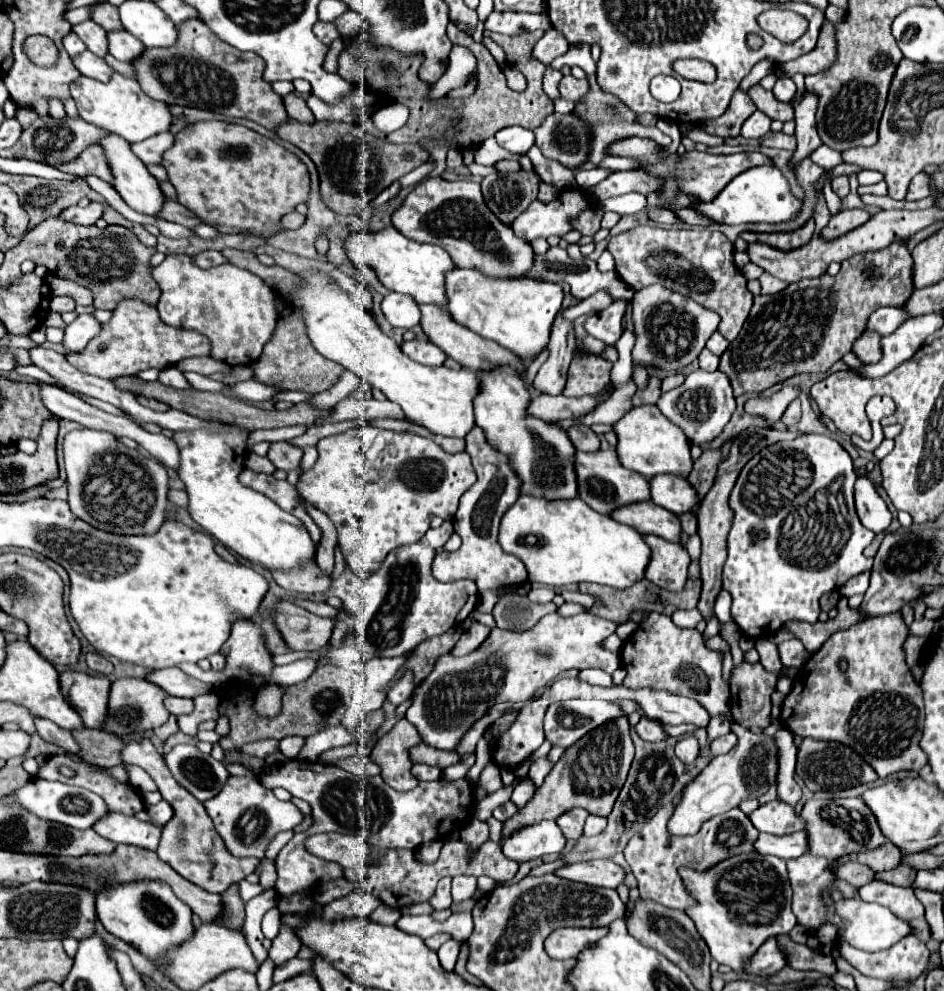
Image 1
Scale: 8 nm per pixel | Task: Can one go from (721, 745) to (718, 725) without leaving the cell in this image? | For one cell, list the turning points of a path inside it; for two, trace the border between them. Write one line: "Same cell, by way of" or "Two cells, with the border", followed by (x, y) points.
Two cells, with the border (710, 744), (715, 739), (717, 739), (717, 737), (727, 735), (727, 733), (731, 732)

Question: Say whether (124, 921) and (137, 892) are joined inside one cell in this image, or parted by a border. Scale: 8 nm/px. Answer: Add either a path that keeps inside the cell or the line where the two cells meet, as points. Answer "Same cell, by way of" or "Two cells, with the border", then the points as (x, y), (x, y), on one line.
Same cell, by way of (125, 907)

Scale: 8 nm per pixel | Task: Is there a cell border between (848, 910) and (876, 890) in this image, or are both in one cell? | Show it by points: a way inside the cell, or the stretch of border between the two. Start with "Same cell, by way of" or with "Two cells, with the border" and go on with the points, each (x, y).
Two cells, with the border (860, 898), (866, 902), (879, 903), (879, 905), (884, 905), (885, 907), (891, 909), (891, 911), (897, 917), (900, 917), (901, 919), (910, 922)

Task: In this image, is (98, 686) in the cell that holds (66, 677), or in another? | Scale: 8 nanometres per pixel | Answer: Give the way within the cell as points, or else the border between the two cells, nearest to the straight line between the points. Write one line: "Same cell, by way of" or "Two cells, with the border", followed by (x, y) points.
Same cell, by way of (78, 677)

